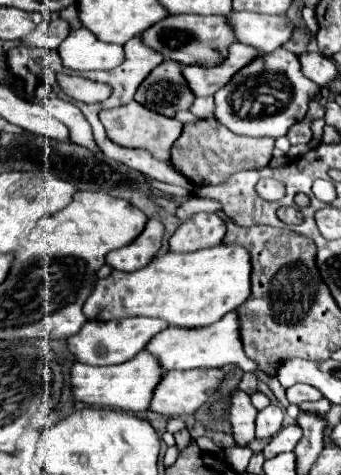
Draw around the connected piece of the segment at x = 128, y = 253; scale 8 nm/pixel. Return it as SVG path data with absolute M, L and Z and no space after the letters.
M149 218L143 234L133 242L133 246L123 246L119 250L113 250L107 256L107 264L113 270L121 272L135 272L151 262L151 258L161 248L163 238L163 226L155 218Z

